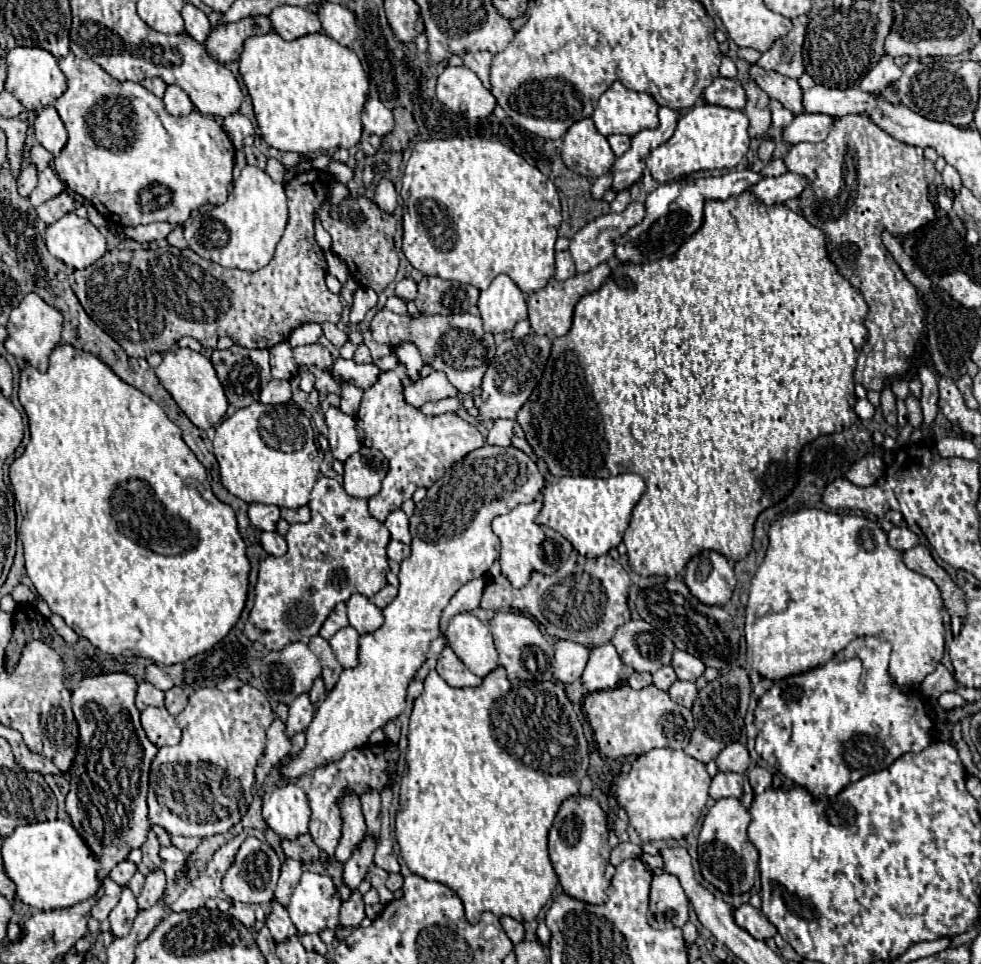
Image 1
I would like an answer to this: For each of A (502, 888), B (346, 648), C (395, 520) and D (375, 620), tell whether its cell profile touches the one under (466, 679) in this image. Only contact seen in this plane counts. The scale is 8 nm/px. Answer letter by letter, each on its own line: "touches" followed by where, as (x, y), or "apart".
A: touches (452, 685)
B: apart
C: apart
D: apart

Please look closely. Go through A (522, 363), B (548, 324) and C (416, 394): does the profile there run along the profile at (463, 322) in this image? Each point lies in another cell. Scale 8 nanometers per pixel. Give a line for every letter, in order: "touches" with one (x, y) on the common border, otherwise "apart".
A: touches (486, 368)
B: apart
C: touches (447, 380)

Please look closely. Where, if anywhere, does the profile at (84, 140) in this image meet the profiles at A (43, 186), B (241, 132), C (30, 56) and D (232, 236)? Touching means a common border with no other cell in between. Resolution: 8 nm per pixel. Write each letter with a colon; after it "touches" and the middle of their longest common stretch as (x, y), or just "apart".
A: touches (60, 177)
B: touches (227, 135)
C: touches (66, 80)
D: touches (204, 205)

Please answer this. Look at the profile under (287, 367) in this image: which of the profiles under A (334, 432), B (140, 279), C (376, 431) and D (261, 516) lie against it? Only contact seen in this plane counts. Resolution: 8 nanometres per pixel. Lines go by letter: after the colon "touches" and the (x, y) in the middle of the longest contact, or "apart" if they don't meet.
A: apart
B: touches (278, 343)
C: apart
D: apart

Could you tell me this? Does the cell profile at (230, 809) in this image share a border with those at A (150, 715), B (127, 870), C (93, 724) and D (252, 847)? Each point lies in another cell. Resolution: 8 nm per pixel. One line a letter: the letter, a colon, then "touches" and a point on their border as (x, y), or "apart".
A: touches (180, 735)
B: apart
C: touches (148, 788)
D: apart

